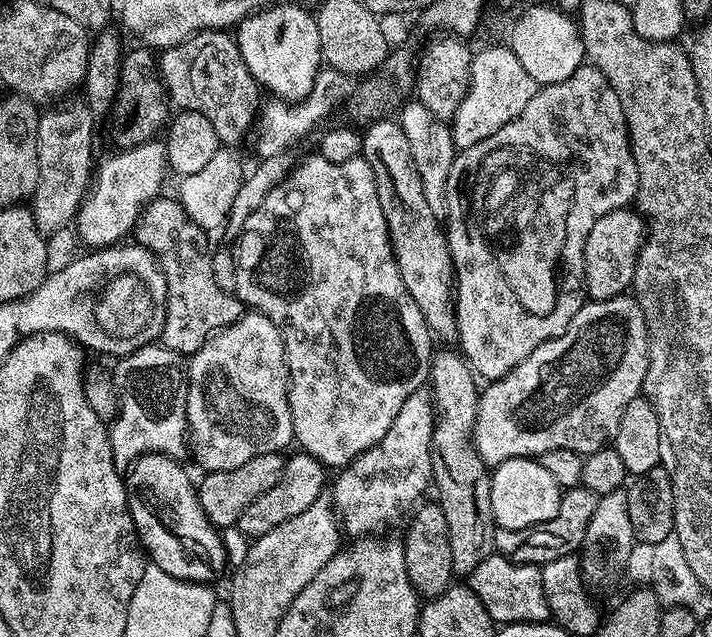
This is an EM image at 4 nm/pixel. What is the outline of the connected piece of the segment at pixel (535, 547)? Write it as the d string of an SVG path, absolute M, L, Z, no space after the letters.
M577 486L567 489L561 495L558 514L554 514L554 518L550 518L550 522L526 526L522 530L497 528L496 533L492 536L493 549L499 555L519 564L541 566L554 562L558 558L566 558L579 553L583 549L586 526L590 526L590 517L594 514L597 499L597 493L590 491L589 488Z

